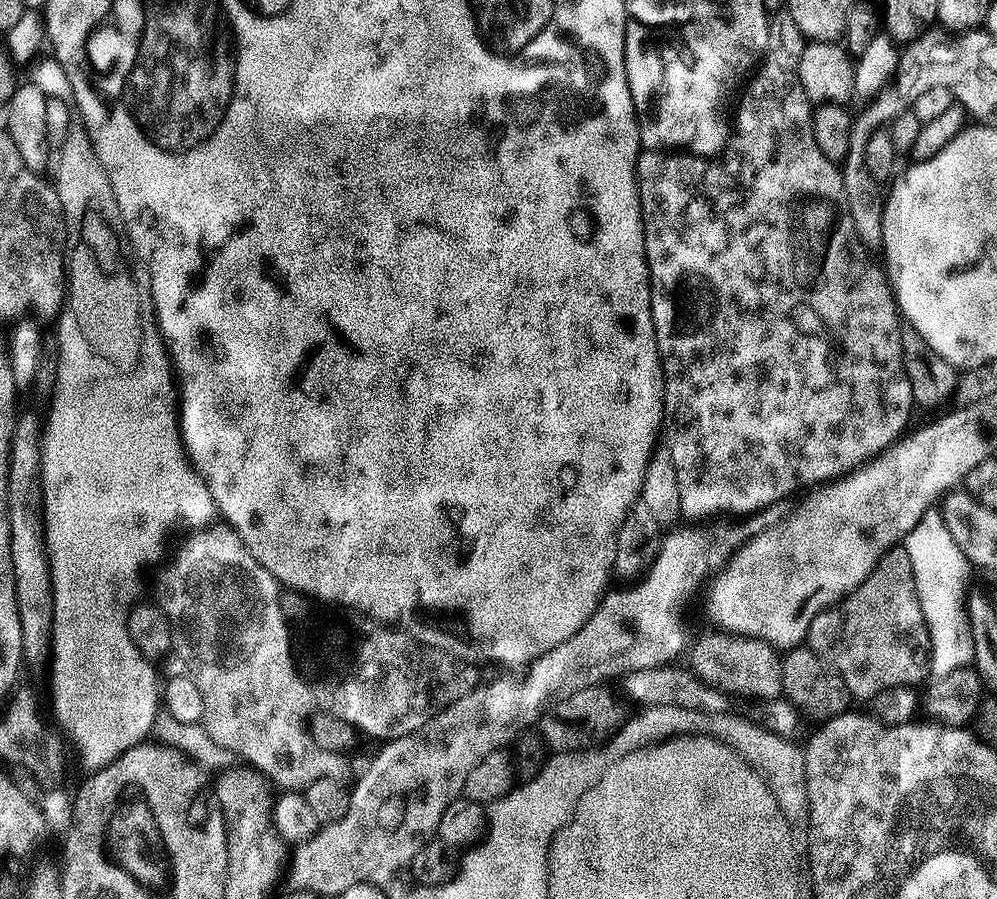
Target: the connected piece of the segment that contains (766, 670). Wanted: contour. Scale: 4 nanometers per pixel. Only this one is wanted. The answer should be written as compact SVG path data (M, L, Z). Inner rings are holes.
M716 635L720 636L704 636L693 646L692 664L690 663L691 671L709 688L717 688L729 697L745 696L748 700L761 702L777 699L781 695L781 657L777 649L764 640L755 640L753 636Z

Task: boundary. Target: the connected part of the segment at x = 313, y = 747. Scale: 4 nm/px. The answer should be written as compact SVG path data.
M223 522L213 523L211 526L201 527L193 536L188 536L180 544L180 549L172 556L172 561L156 576L156 597L158 605L164 617L168 619L168 625L172 627L172 648L180 655L180 660L185 664L187 675L192 677L194 686L198 686L198 694L202 694L202 725L206 734L217 743L218 747L224 747L233 753L236 758L245 765L257 768L264 776L272 781L277 789L297 788L303 790L322 778L343 781L348 772L347 759L338 753L330 753L315 742L310 731L310 717L314 712L312 690L307 680L304 679L297 661L292 660L292 640L288 637L290 625L284 619L284 610L280 607L281 585L270 574L270 570L263 568L260 563L246 550L242 538L232 527Z

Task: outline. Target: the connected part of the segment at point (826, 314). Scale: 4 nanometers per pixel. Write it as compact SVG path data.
M764 62L764 63L761 63L761 64L760 64L760 65L759 65L759 67L757 67L757 68L756 68L756 69L755 69L755 72L754 72L754 75L753 75L753 76L752 76L752 77L751 77L751 79L749 79L749 80L748 80L748 81L747 81L747 83L748 83L748 82L749 82L749 84L748 84L748 85L746 85L746 86L745 86L745 88L744 88L744 93L742 93L742 94L741 94L741 96L740 96L740 109L738 109L738 110L737 110L737 112L736 112L736 124L735 124L735 120L734 120L734 127L733 127L733 128L732 128L732 129L731 129L731 132L730 132L730 135L729 135L729 137L728 137L728 142L727 142L727 144L725 144L725 146L724 146L724 150L723 150L723 152L721 152L721 153L719 153L719 156L718 156L718 158L705 158L705 157L703 157L703 156L698 156L698 155L695 155L695 154L685 154L685 153L684 153L684 152L683 152L683 151L680 151L680 150L644 150L644 151L641 151L641 153L640 153L640 155L639 155L639 156L637 156L637 158L636 158L636 182L637 182L637 184L639 184L639 185L640 185L640 209L641 209L641 210L642 210L642 222L643 222L643 223L644 223L644 249L645 249L645 250L646 250L646 258L647 258L647 259L648 259L648 274L649 274L649 277L650 277L650 279L651 279L651 281L652 281L652 321L653 321L653 322L654 322L654 330L655 330L655 331L656 331L656 345L657 345L657 346L658 346L658 350L659 350L659 351L660 351L660 363L661 363L661 365L662 365L662 367L663 367L663 370L664 370L664 423L663 423L663 425L662 425L662 440L663 440L663 443L664 443L664 440L665 440L665 442L666 442L666 443L668 443L668 444L665 444L665 445L666 445L666 451L667 451L667 452L668 452L668 453L669 453L669 454L670 454L670 458L674 458L674 470L675 470L675 471L676 471L676 473L677 473L677 474L678 474L678 494L679 494L679 495L680 495L680 510L681 510L681 513L683 513L683 515L684 515L684 516L685 516L685 517L687 517L687 516L689 516L689 518L690 518L690 519L692 519L692 520L689 520L689 521L692 521L692 522L704 522L704 521L707 521L707 520L704 520L704 519L706 519L706 518L707 518L707 516L720 516L720 515L722 515L722 514L723 514L723 512L733 512L733 514L734 514L734 515L736 515L736 516L740 516L740 515L742 515L742 514L743 514L743 512L756 512L756 511L758 511L758 510L759 510L759 508L768 508L768 507L770 507L770 506L771 506L771 504L776 504L776 503L778 503L778 502L779 502L779 500L784 500L784 499L786 499L786 498L787 498L787 496L792 496L792 495L794 495L794 494L795 494L795 492L800 492L800 491L801 491L801 492L800 492L800 493L803 493L803 492L804 492L804 491L805 491L805 490L808 490L808 489L811 489L811 488L812 488L812 487L813 487L813 486L820 486L820 485L823 485L823 484L824 484L824 483L825 483L825 482L831 482L831 481L833 481L833 480L835 480L835 479L837 479L837 478L839 478L839 477L841 477L841 476L843 476L843 475L845 475L845 474L847 474L847 473L849 473L849 472L851 472L851 471L852 471L852 469L854 469L854 468L858 468L858 467L860 467L860 465L861 465L861 464L863 464L863 463L865 463L865 462L867 462L867 461L869 461L869 460L871 460L871 459L872 459L872 457L874 457L874 456L877 456L877 454L878 454L878 453L880 453L880 452L883 452L883 451L884 451L884 449L885 449L885 448L888 448L888 447L890 447L890 445L892 445L892 444L894 444L894 443L896 443L896 441L897 441L897 440L899 440L899 439L900 439L900 437L901 437L901 436L903 436L903 435L905 435L905 432L906 432L906 429L907 429L907 428L908 428L908 427L909 427L909 425L908 425L908 426L907 426L907 424L908 424L908 419L910 419L910 418L911 418L911 416L912 416L912 408L913 408L913 409L914 409L914 401L913 401L913 398L912 398L912 391L911 391L911 390L910 390L910 382L909 382L909 381L908 381L908 379L907 379L907 378L906 378L906 370L905 370L905 369L904 369L904 363L903 363L903 362L902 362L902 342L901 342L901 341L900 341L900 326L901 326L901 323L902 323L902 317L901 317L901 314L900 314L900 310L899 310L899 308L897 308L897 306L896 306L896 293L895 293L895 292L893 292L893 290L892 290L892 285L891 285L891 283L890 283L890 281L889 281L889 279L888 279L888 277L887 277L887 275L886 275L886 272L885 272L885 269L884 269L884 268L883 268L883 267L881 267L881 265L880 265L880 264L879 264L879 263L877 263L877 264L878 264L878 265L876 265L876 264L875 264L875 262L874 262L874 261L872 261L872 260L871 260L871 258L870 258L870 257L868 257L868 256L871 256L871 255L870 255L870 252L869 252L869 249L867 249L867 248L865 248L865 247L864 247L864 245L863 245L863 244L861 244L861 242L860 242L860 239L859 239L859 238L858 238L858 234L857 234L857 233L856 233L856 231L855 231L855 230L854 230L854 222L853 222L853 221L852 221L852 219L851 219L851 218L850 218L850 210L849 210L849 209L848 209L848 203L847 203L847 202L846 202L846 190L845 190L845 189L844 189L844 174L843 174L843 171L841 171L841 169L840 169L840 168L839 168L839 167L838 167L838 164L837 164L837 161L834 161L834 160L831 160L831 159L830 159L830 158L826 158L826 154L822 154L822 150L818 150L818 142L814 142L814 126L813 126L813 125L812 125L812 114L813 114L813 111L814 111L814 105L813 105L813 103L812 103L812 101L811 101L811 100L809 100L809 99L808 99L808 95L807 95L807 94L805 94L805 93L804 93L804 91L803 91L803 90L802 90L802 82L801 82L801 81L800 81L800 79L799 79L799 78L798 78L798 77L796 77L796 74L795 74L795 71L793 71L793 69L790 69L790 68L787 68L787 67L786 67L786 66L778 66L778 65L777 65L777 64L774 64L774 63L771 63L771 62Z

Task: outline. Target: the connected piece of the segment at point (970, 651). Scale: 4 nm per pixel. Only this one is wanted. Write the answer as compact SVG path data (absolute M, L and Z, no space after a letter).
M935 507L928 508L926 514L918 518L918 526L914 526L914 530L904 537L902 547L906 554L910 554L915 588L931 636L931 673L945 676L954 670L969 667L973 663L975 644L967 607L972 565L966 554L962 554L958 542L950 538L950 530L946 530L944 519Z

